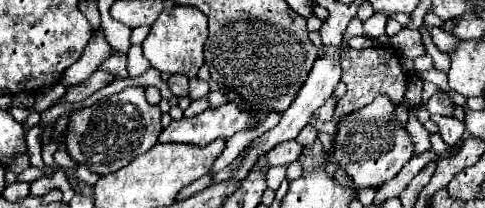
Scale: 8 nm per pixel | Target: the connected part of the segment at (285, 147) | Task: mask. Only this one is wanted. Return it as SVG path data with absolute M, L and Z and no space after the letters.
M285 141L285 143L277 145L277 147L273 147L269 151L269 155L265 155L265 159L267 159L269 167L289 165L289 163L293 163L293 161L299 159L301 151L303 151L303 147L297 141Z

